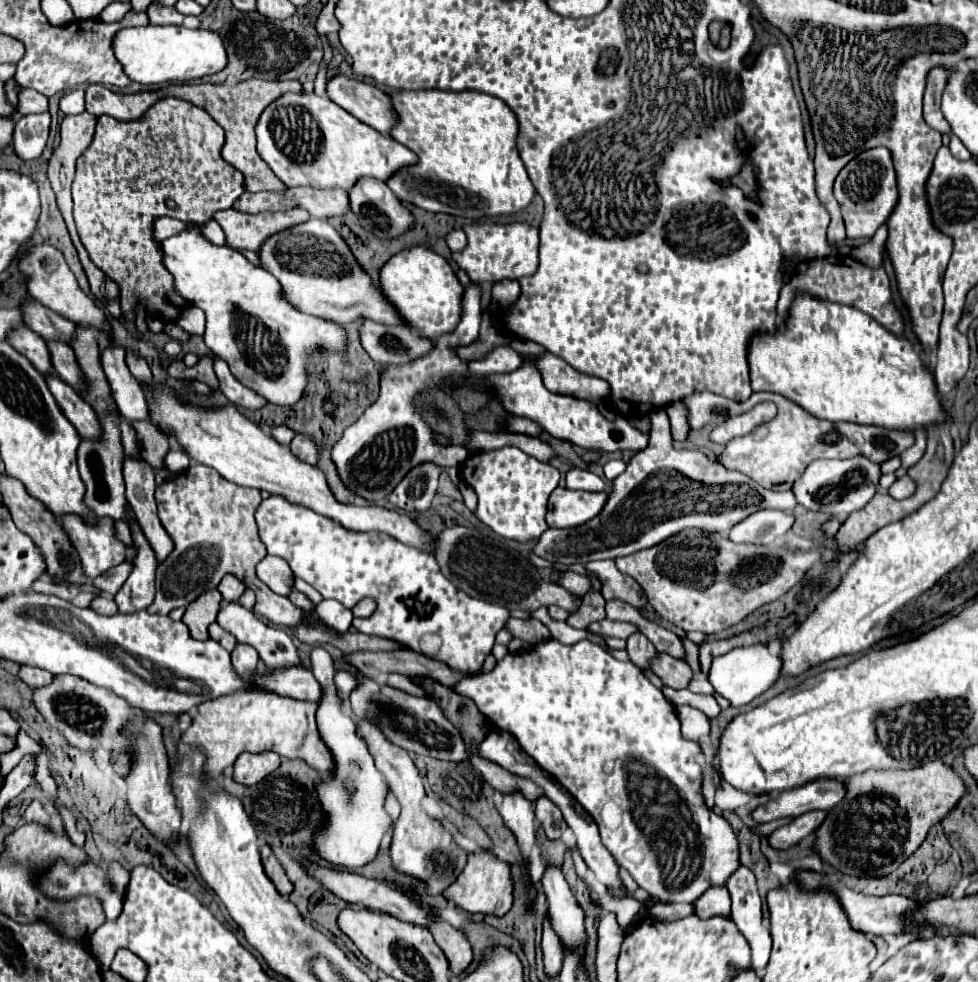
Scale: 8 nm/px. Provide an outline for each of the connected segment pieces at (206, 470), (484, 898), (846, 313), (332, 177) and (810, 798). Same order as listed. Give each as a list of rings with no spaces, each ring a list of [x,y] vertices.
[[[191,463],[187,471],[177,473],[173,479],[155,489],[155,501],[159,507],[161,525],[175,541],[175,549],[157,567],[157,597],[147,611],[167,615],[175,607],[189,605],[203,591],[215,589],[223,575],[233,573],[255,591],[257,601],[253,611],[257,615],[285,627],[299,627],[299,623],[303,623],[307,613],[295,607],[289,597],[275,595],[255,575],[255,565],[267,555],[253,517],[261,501],[261,493],[257,489],[235,485],[223,479],[215,469]]]
[[[493,851],[469,853],[465,869],[459,873],[455,883],[447,889],[447,899],[469,913],[493,913],[505,915],[513,905],[513,877],[511,863],[499,859]]]
[[[799,295],[799,299],[793,301],[785,331],[753,337],[749,349],[749,369],[753,391],[785,395],[817,419],[849,421],[911,433],[915,433],[915,429],[927,429],[931,423],[939,423],[939,419],[947,419],[941,395],[935,391],[933,369],[925,365],[921,355],[915,353],[913,345],[905,337],[889,333],[857,309],[819,301],[809,295]]]
[[[285,93],[275,99],[259,117],[257,151],[271,171],[287,187],[321,187],[351,191],[359,177],[377,177],[387,181],[393,171],[415,165],[419,159],[391,135],[383,135],[359,119],[351,117],[343,107],[315,93]]]
[[[815,779],[807,787],[795,787],[795,791],[783,791],[771,799],[765,807],[753,811],[753,819],[767,823],[779,817],[799,817],[801,813],[813,809],[829,811],[835,807],[843,795],[847,795],[843,779]]]

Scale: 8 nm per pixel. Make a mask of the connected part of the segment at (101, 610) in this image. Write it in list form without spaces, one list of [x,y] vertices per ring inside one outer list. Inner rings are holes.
[[[107,595],[95,597],[95,599],[91,601],[91,609],[97,611],[99,615],[115,615],[115,613],[117,613],[117,605],[115,605],[113,597],[107,597]]]

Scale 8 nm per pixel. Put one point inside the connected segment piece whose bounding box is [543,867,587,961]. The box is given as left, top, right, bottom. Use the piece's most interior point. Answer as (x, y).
(566, 916)

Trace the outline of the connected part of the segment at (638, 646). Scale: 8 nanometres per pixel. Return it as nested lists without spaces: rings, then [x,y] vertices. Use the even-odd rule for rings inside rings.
[[[635,631],[635,633],[627,639],[627,653],[629,653],[631,661],[637,663],[641,669],[649,669],[647,659],[649,659],[653,653],[657,653],[657,649],[651,645],[651,641],[649,641],[643,633]]]

